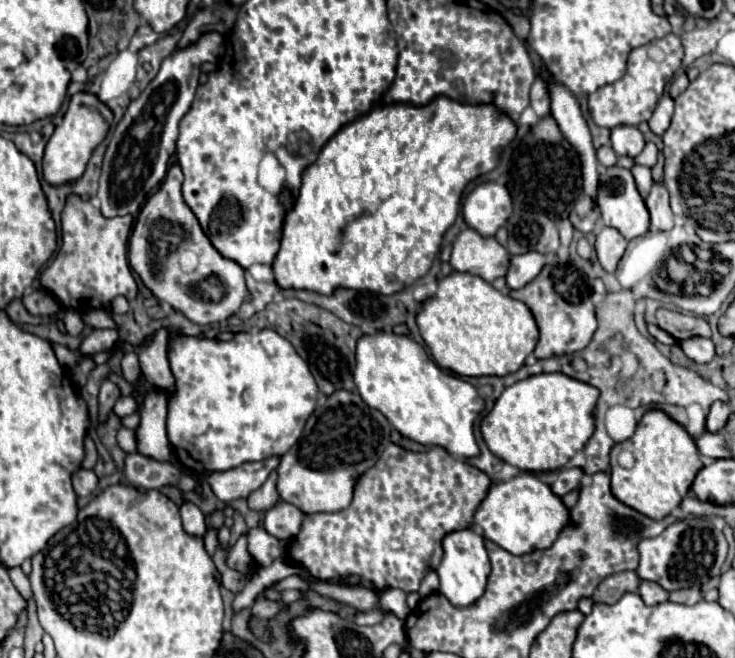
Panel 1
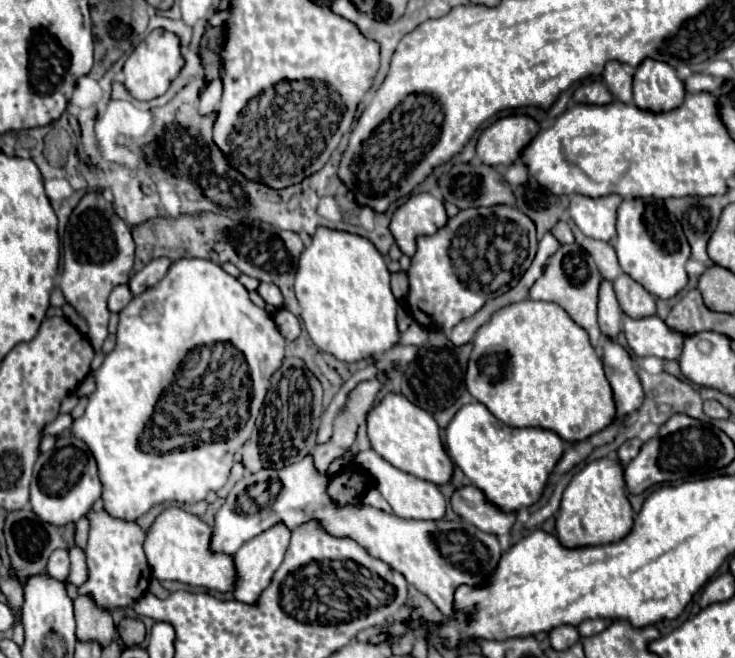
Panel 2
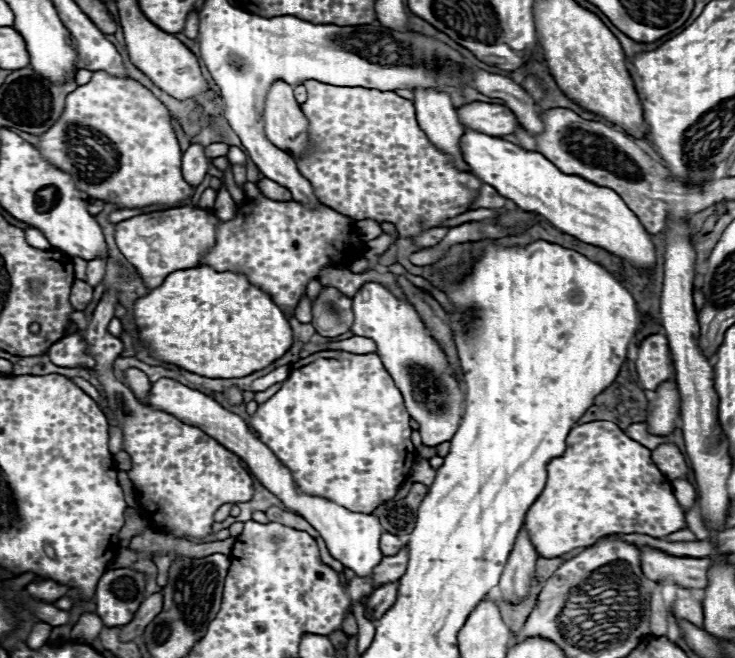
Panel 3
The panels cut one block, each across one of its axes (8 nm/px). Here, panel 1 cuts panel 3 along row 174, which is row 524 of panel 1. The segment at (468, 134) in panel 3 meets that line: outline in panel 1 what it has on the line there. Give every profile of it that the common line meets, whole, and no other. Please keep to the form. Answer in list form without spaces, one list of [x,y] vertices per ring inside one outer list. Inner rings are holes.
[[[524,474],[512,478],[510,482],[494,480],[480,508],[476,510],[474,522],[484,528],[484,536],[500,544],[510,554],[530,554],[534,550],[546,550],[554,544],[558,534],[572,524],[570,510],[564,506],[562,498],[552,492],[552,488],[536,478],[534,474]]]

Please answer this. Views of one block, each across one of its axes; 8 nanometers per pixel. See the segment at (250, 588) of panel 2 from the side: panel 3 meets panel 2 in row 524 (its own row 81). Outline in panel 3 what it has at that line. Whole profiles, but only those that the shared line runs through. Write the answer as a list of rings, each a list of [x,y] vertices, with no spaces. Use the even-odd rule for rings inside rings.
[[[276,80],[270,86],[264,100],[264,132],[274,146],[300,156],[310,148],[308,120],[294,100],[292,88],[284,80]]]

